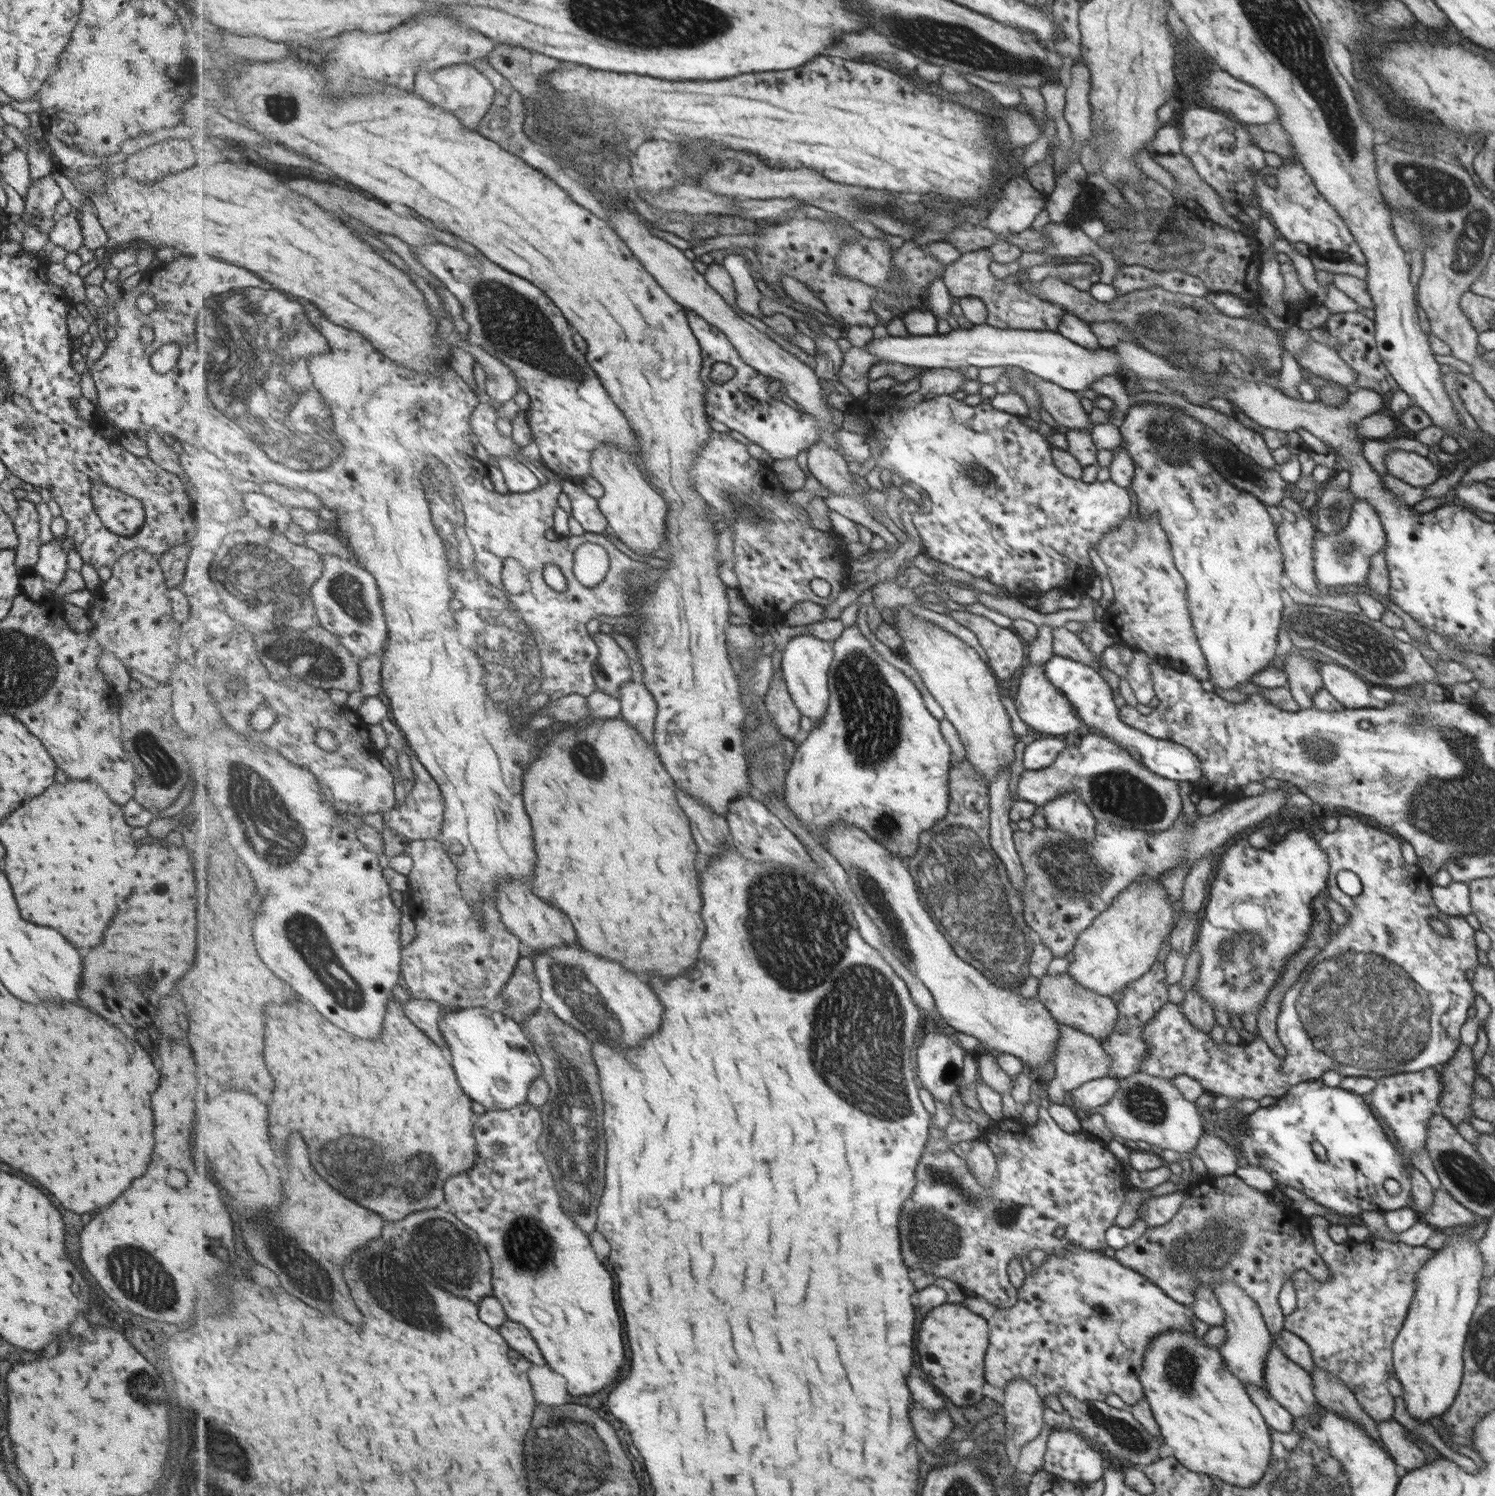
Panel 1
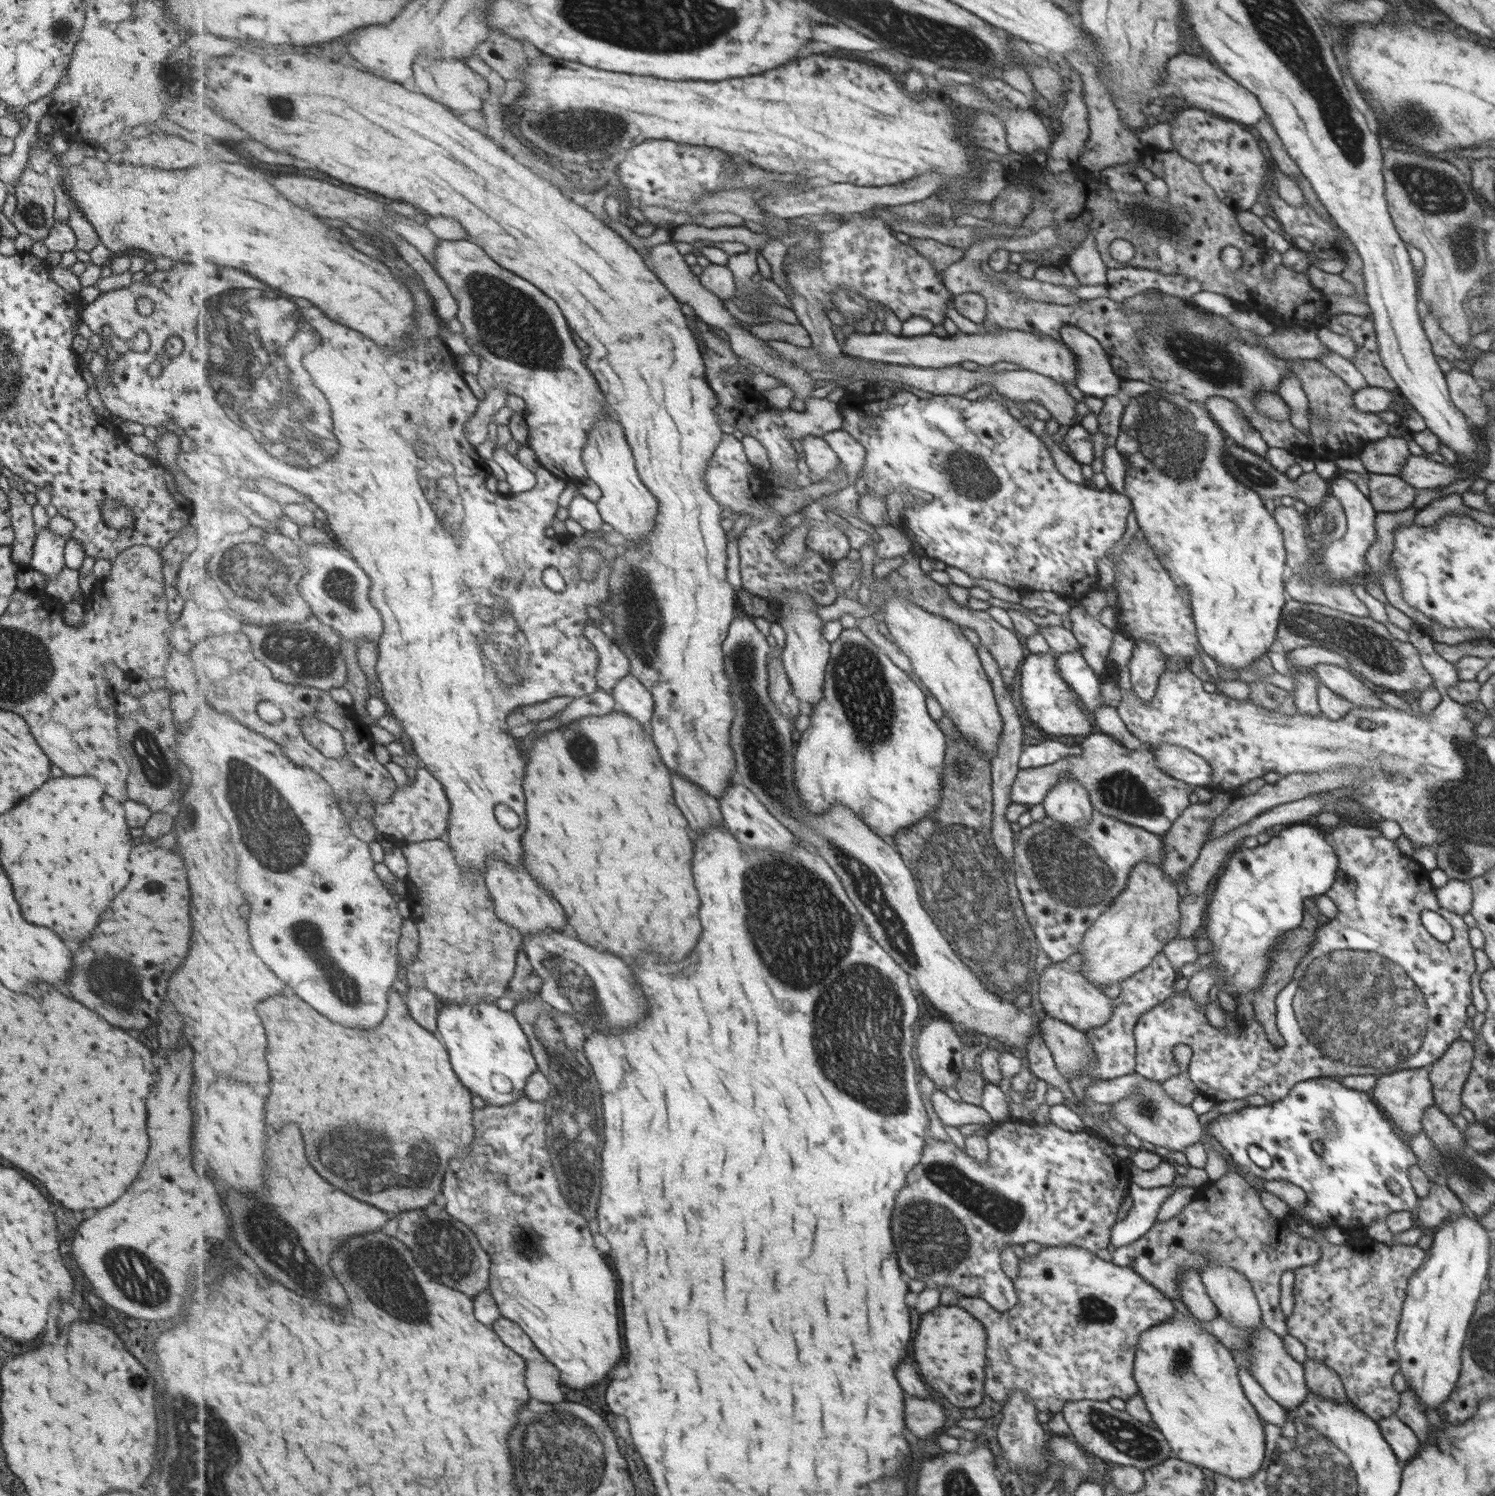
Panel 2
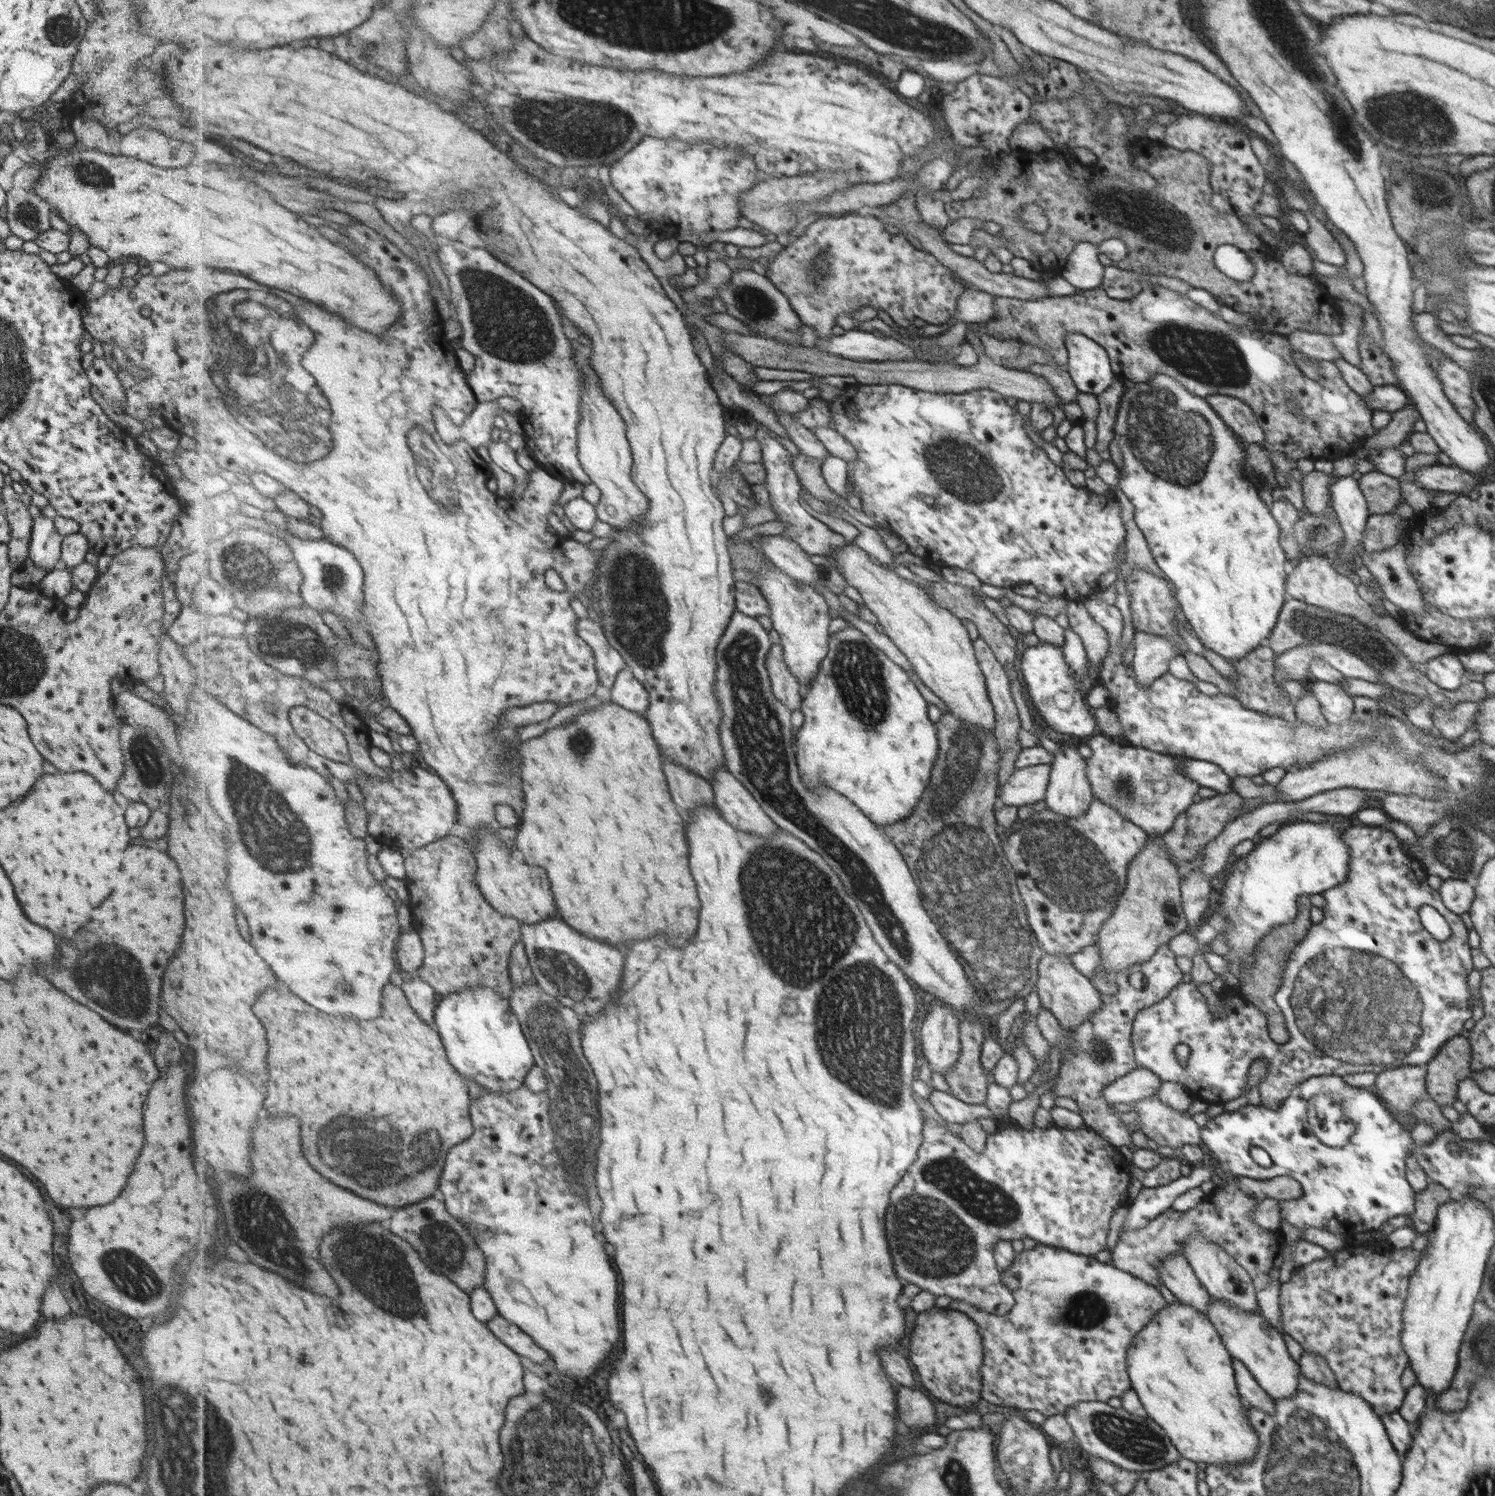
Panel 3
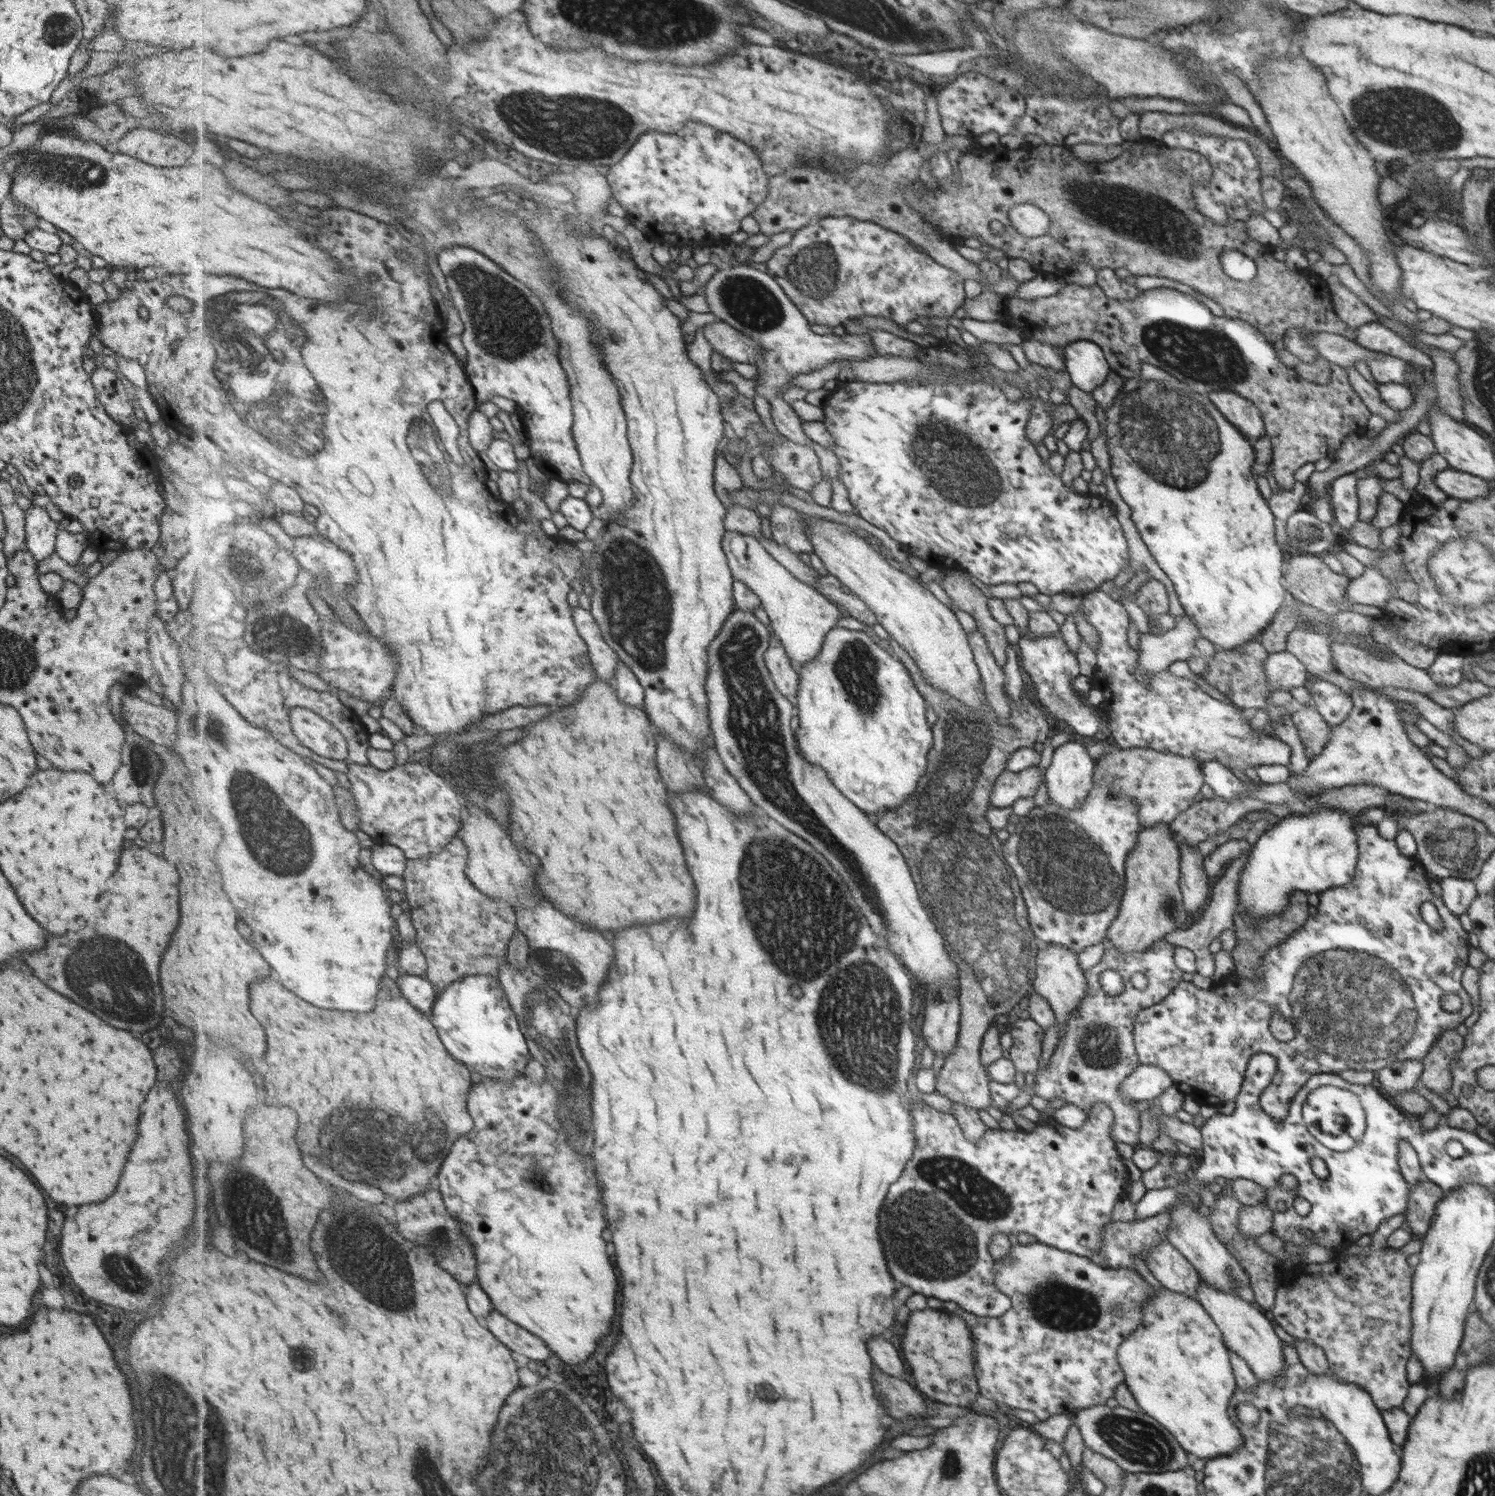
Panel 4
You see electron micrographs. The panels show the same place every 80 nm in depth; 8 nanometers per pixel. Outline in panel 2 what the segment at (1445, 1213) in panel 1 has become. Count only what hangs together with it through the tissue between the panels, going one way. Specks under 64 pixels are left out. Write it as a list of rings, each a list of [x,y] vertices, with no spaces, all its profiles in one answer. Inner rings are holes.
[[[1431,1182],[1428,1194],[1420,1200],[1417,1212],[1414,1214],[1414,1226],[1432,1229],[1447,1222],[1453,1215],[1464,1215],[1460,1200],[1443,1182]]]

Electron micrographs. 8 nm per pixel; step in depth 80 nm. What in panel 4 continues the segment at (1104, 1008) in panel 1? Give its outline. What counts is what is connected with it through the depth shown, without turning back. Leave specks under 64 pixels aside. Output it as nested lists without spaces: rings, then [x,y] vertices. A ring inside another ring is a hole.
[[[1042,943],[1042,947],[1036,954],[1036,971],[1033,979],[1032,992],[1041,996],[1054,1014],[1058,1023],[1058,1038],[1062,1035],[1062,1028],[1065,1027],[1073,1011],[1081,1006],[1081,1000],[1088,995],[1086,977],[1081,974],[1077,966],[1077,956],[1069,949],[1057,943]]]

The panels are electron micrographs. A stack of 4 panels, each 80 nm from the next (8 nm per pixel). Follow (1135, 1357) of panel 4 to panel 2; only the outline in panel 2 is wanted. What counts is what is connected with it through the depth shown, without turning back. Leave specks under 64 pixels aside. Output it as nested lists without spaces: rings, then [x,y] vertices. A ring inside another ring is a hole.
[[[1175,1312],[1175,1318],[1149,1327],[1141,1336],[1134,1362],[1134,1380],[1154,1426],[1170,1446],[1172,1456],[1231,1480],[1252,1479],[1262,1467],[1266,1452],[1263,1423],[1248,1398],[1241,1394],[1235,1364],[1216,1337],[1203,1330],[1190,1314]]]

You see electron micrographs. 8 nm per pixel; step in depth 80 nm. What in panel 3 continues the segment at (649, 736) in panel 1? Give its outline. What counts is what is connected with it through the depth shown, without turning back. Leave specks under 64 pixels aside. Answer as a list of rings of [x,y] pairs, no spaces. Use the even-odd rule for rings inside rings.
[[[625,668],[611,689],[611,700],[646,716],[650,705],[650,694],[634,672],[630,668]]]

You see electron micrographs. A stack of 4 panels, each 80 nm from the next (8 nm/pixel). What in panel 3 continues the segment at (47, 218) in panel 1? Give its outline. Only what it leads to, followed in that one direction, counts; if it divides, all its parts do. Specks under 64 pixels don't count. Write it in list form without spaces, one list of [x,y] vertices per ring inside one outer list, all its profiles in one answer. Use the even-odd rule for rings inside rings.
[[[29,164],[12,174],[11,188],[5,197],[4,220],[13,238],[32,241],[51,228],[47,221],[49,205],[34,192],[39,171],[39,167]]]

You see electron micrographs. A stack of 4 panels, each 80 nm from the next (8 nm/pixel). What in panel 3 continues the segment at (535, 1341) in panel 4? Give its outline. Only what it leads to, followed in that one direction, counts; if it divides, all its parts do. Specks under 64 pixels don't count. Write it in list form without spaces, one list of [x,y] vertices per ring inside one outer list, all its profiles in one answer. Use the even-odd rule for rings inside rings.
[[[498,1314],[487,1325],[493,1333],[500,1337],[501,1341],[509,1345],[509,1348],[512,1348],[518,1355],[525,1356],[537,1363],[543,1363],[550,1358],[549,1352],[541,1348],[541,1345],[538,1345],[537,1341],[529,1336],[529,1333],[524,1332],[524,1329],[519,1328],[504,1316]]]

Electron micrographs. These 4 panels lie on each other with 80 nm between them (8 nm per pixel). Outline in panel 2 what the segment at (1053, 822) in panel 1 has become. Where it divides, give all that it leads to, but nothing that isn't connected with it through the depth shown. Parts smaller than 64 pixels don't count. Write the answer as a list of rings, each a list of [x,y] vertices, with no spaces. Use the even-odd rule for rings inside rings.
[[[1061,777],[1060,782],[1044,796],[1046,817],[1058,820],[1083,832],[1091,822],[1092,803],[1084,786],[1073,777]]]

